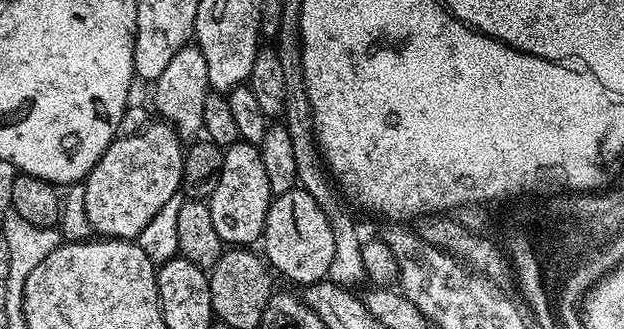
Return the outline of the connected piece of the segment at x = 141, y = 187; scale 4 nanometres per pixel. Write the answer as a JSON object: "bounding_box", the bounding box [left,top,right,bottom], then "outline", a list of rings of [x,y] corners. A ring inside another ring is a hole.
{"bounding_box":[82,119,183,241],"outline":[[[162,119],[147,123],[136,135],[115,139],[94,165],[94,170],[84,179],[86,190],[82,193],[82,209],[86,212],[87,223],[98,232],[95,234],[120,241],[136,239],[140,231],[144,231],[144,227],[148,227],[148,223],[156,219],[156,211],[160,211],[160,207],[164,207],[168,199],[179,196],[182,187],[183,152],[183,139],[172,124]]]}

